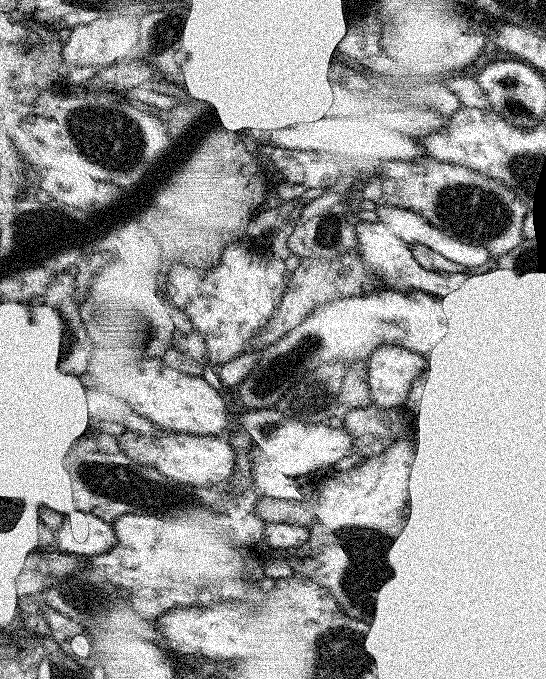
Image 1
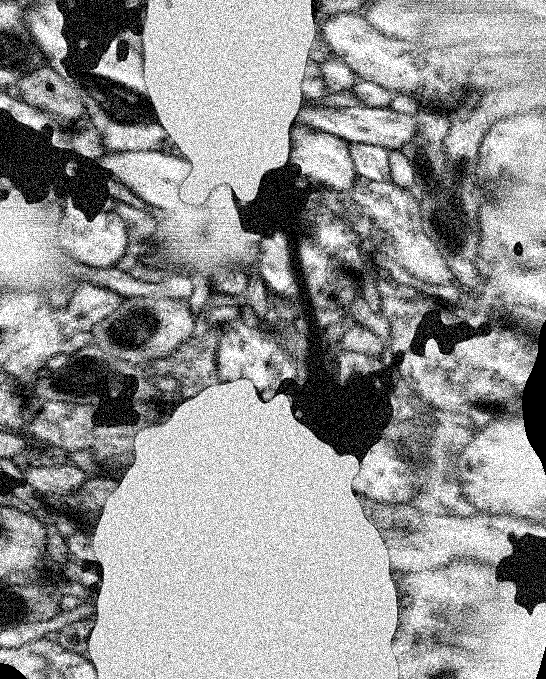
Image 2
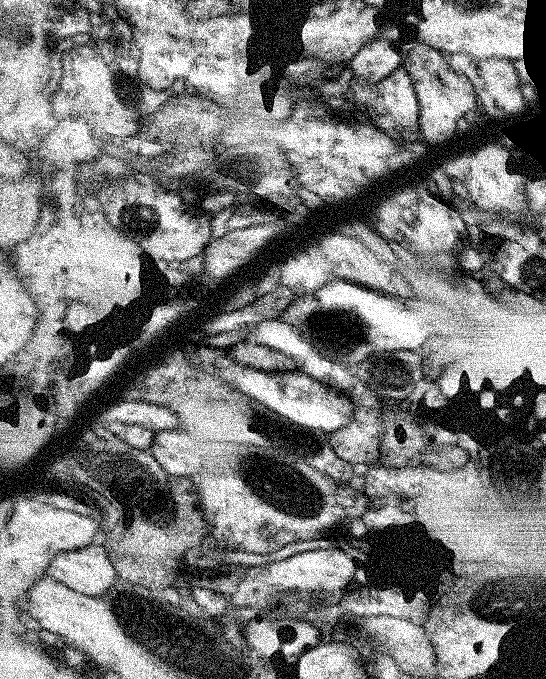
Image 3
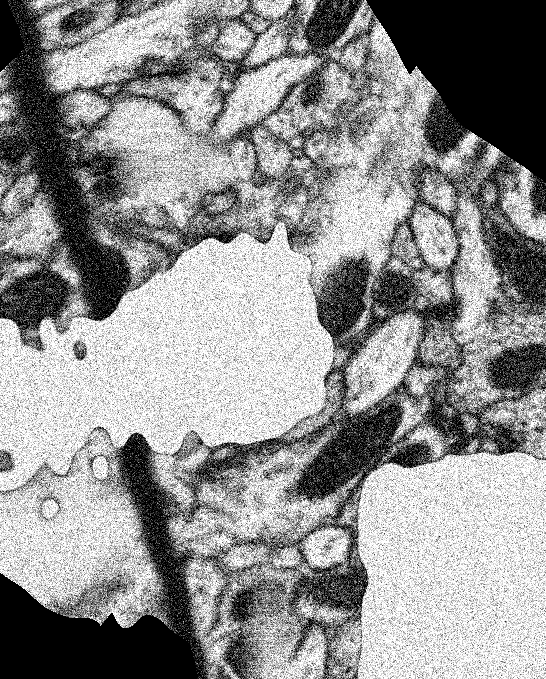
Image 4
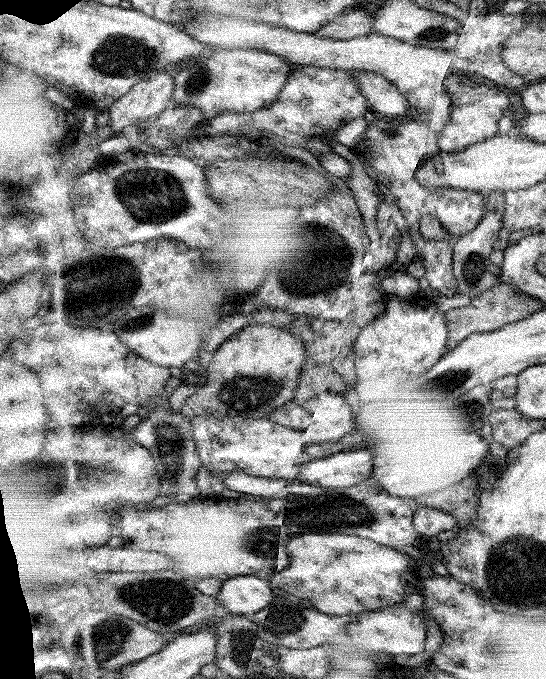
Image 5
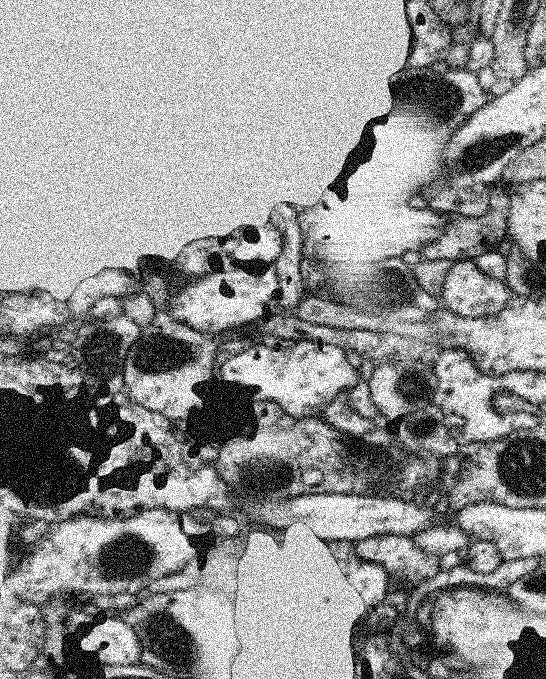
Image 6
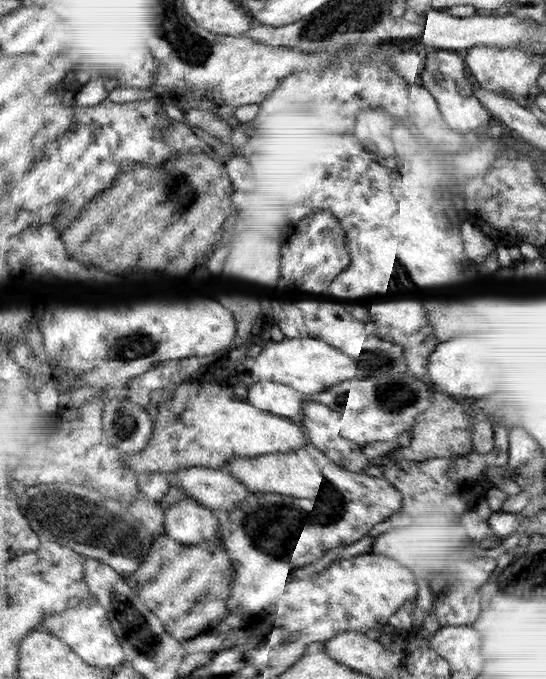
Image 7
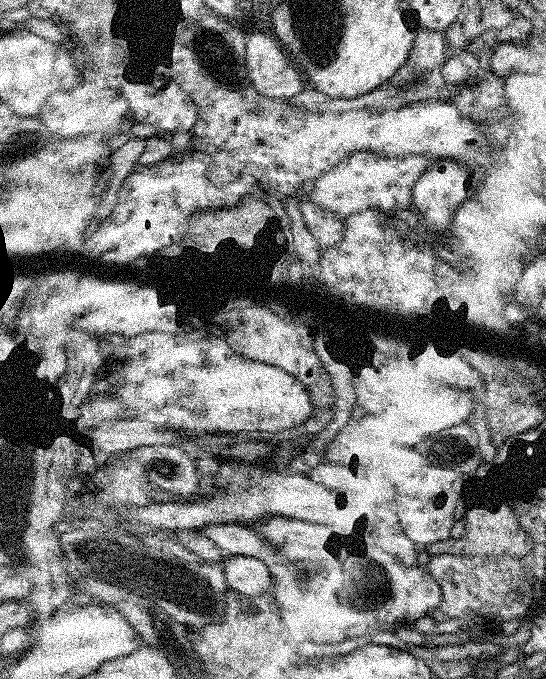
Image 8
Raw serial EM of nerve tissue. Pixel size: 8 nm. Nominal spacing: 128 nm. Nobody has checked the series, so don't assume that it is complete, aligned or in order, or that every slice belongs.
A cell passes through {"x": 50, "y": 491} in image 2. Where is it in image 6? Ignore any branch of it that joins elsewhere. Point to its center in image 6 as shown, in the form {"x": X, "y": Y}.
{"x": 440, "y": 540}

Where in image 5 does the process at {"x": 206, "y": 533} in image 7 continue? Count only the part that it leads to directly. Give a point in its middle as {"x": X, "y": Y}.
{"x": 247, "y": 595}

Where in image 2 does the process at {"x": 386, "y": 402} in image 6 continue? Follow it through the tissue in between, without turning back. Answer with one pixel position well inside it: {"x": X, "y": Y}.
{"x": 142, "y": 329}

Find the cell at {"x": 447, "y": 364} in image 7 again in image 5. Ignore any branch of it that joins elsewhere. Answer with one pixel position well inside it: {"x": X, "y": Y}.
{"x": 540, "y": 391}

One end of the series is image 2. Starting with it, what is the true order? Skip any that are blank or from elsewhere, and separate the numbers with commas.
2, 6, 1, 5, 4, 3, 8, 7

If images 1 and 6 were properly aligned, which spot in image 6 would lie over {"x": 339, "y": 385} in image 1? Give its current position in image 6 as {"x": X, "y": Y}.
{"x": 410, "y": 281}

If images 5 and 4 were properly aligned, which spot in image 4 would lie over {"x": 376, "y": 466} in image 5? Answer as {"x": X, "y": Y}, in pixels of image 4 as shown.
{"x": 352, "y": 376}

